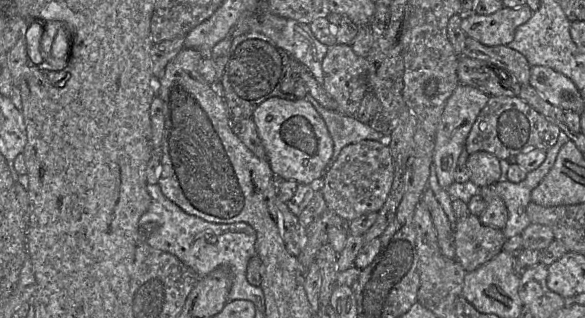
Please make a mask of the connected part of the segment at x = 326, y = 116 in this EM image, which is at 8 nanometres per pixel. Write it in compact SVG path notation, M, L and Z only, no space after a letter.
M307 93L304 99L309 101L322 117L333 140L332 157L324 170L323 176L317 181L317 188L322 188L324 176L346 145L362 140L377 140L386 143L387 137L369 124L358 121L354 116L345 116L324 108L310 93Z

